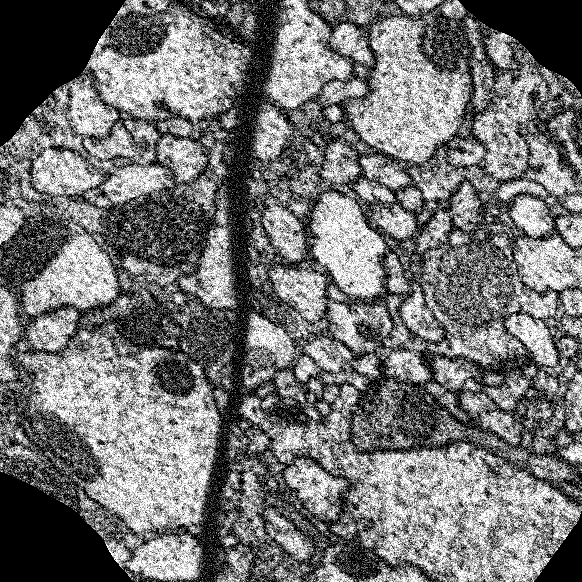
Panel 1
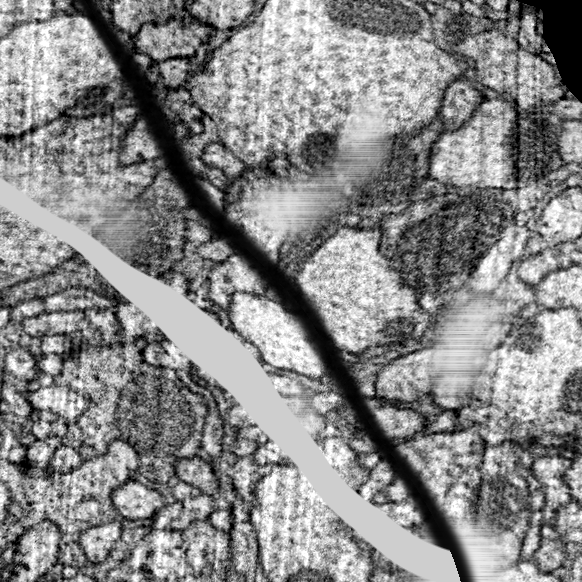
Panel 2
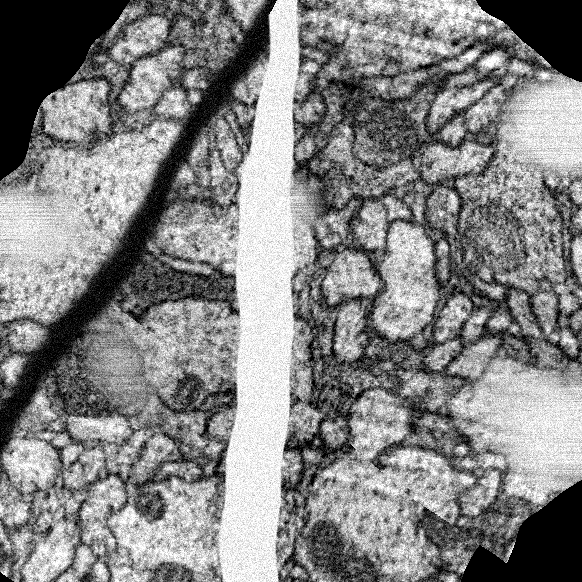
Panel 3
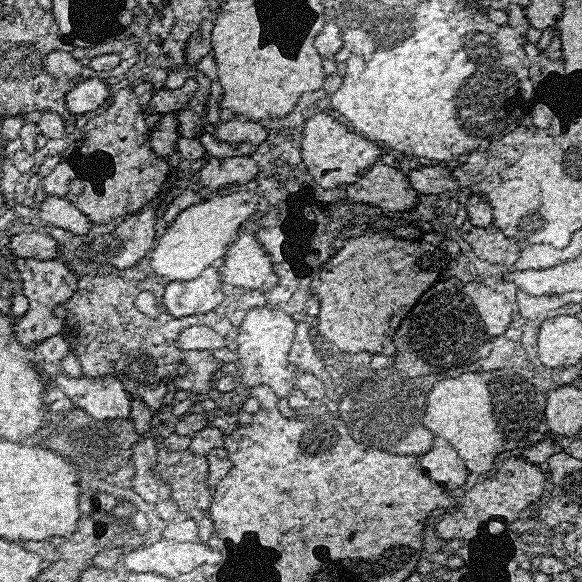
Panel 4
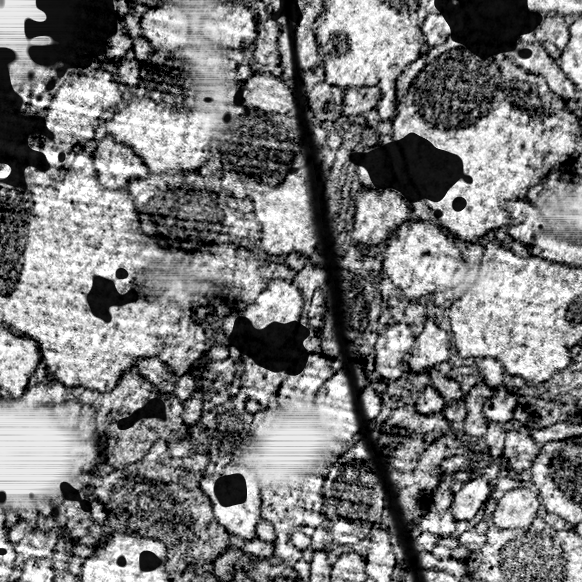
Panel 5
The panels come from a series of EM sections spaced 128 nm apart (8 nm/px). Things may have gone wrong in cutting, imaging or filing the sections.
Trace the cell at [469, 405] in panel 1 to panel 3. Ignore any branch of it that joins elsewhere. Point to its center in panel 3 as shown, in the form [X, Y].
[477, 115]

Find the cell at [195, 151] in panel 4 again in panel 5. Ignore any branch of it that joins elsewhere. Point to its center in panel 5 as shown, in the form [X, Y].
[429, 402]

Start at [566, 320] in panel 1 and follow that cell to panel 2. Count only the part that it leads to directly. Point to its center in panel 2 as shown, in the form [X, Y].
[38, 452]

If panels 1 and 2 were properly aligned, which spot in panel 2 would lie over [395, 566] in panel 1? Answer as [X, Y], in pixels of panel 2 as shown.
[60, 118]

